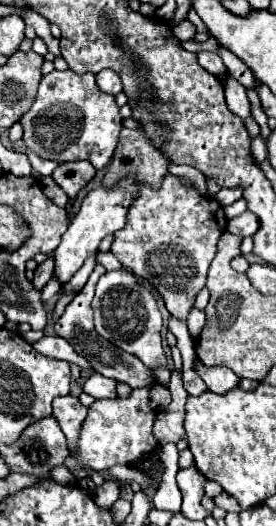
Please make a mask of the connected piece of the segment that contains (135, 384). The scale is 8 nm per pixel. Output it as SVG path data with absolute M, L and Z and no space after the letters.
M97 264L89 281L85 283L85 287L75 295L75 299L67 305L65 313L61 315L61 319L55 323L55 333L63 339L67 339L73 349L83 355L93 367L97 373L103 373L103 377L111 377L119 383L127 383L131 389L141 389L141 387L149 387L151 381L153 381L153 373L151 369L141 363L135 355L115 347L113 343L107 343L107 339L99 339L99 335L95 333L93 329L93 311L91 311L91 299L93 299L93 289L95 289L95 283L99 281L99 277L105 273L103 266Z

